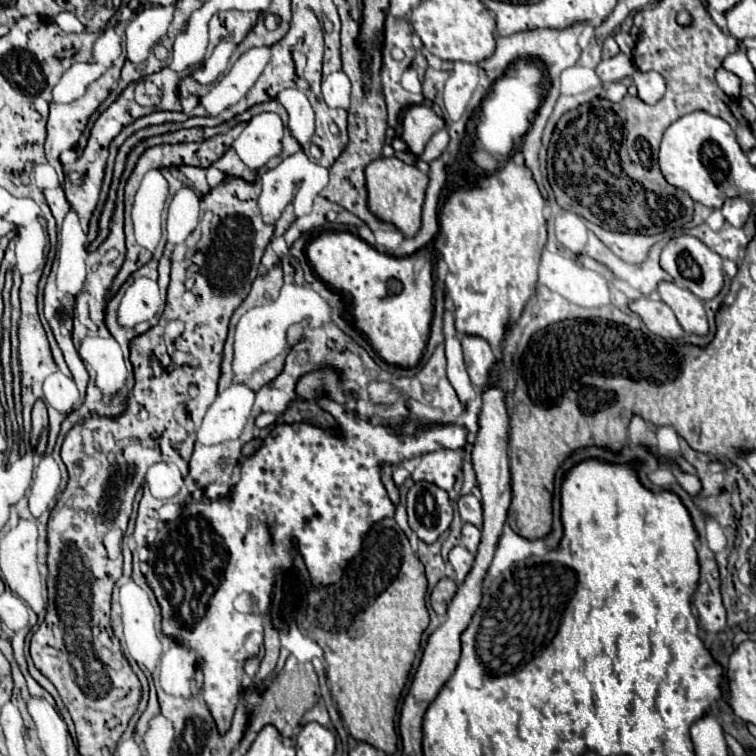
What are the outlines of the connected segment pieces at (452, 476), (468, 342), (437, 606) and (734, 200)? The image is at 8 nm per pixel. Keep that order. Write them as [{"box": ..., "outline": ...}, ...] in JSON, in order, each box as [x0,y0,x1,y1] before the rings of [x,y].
[{"box":[411,449,461,491],"outline":[[[439,449],[421,455],[415,471],[411,473],[411,479],[429,481],[445,491],[451,491],[459,471],[461,471],[461,455],[449,449]]]},{"box":[461,337,497,391],"outline":[[[463,337],[461,345],[463,345],[465,365],[471,375],[471,381],[483,391],[489,383],[489,373],[493,363],[497,361],[497,355],[493,353],[487,341],[481,341],[481,337]]]},{"box":[431,577,457,617],"outline":[[[447,577],[441,579],[441,581],[435,585],[435,589],[431,591],[431,607],[433,607],[433,611],[435,611],[439,617],[445,615],[447,605],[449,605],[449,601],[453,599],[455,591],[457,591],[457,585],[455,585],[451,579],[447,579]]]},{"box":[721,197,751,227],"outline":[[[731,197],[729,201],[723,203],[721,213],[723,213],[723,217],[725,217],[731,225],[741,227],[741,225],[745,223],[747,215],[749,215],[749,209],[751,209],[751,207],[749,207],[749,203],[747,203],[745,199],[741,199],[741,197]]]}]

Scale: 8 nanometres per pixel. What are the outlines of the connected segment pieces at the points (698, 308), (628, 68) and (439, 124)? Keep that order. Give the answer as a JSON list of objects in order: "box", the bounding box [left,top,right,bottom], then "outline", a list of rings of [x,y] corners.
[{"box":[657,281,709,335],"outline":[[[661,281],[657,287],[657,293],[673,309],[679,325],[687,333],[705,335],[709,331],[703,303],[693,293],[689,293],[689,289],[681,289],[679,285],[669,281]]]},{"box":[597,53,635,85],"outline":[[[619,53],[611,59],[603,59],[597,65],[597,73],[599,73],[601,81],[607,85],[607,83],[613,83],[613,81],[621,81],[625,77],[631,77],[635,73],[635,65],[633,65],[631,57]]]},{"box":[403,105,445,155],"outline":[[[411,105],[403,115],[403,141],[407,143],[409,151],[421,155],[427,141],[441,129],[445,129],[443,119],[427,105]]]}]

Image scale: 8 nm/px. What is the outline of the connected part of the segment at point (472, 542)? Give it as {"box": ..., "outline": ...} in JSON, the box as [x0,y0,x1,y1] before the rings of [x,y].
{"box":[461,523,481,553],"outline":[[[463,523],[463,529],[461,529],[461,545],[465,545],[471,553],[475,553],[477,551],[477,545],[479,545],[479,539],[481,539],[481,531],[475,525]]]}

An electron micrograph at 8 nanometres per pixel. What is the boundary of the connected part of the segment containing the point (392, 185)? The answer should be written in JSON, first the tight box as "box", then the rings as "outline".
{"box":[365,157,429,237],"outline":[[[379,157],[367,165],[365,179],[367,179],[369,211],[379,221],[395,225],[405,237],[415,237],[417,229],[421,229],[421,207],[425,201],[429,177],[421,173],[417,167],[399,161],[397,157]]]}

